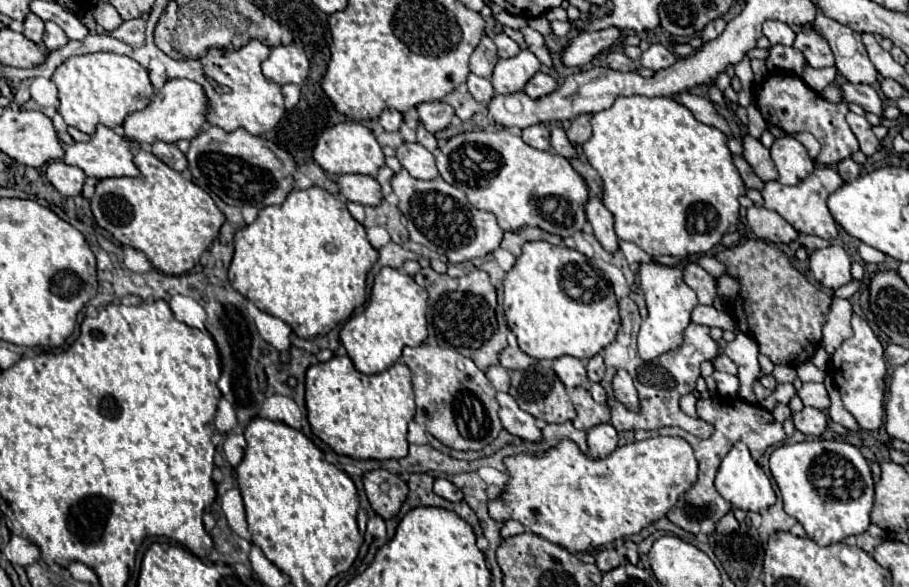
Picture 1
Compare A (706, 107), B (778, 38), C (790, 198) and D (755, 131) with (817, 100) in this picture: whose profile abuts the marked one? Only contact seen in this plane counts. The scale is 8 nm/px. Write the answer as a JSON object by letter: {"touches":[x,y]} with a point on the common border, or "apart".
{"A":"apart","B":"apart","C":{"touches":[826,165]},"D":{"touches":[760,113]}}

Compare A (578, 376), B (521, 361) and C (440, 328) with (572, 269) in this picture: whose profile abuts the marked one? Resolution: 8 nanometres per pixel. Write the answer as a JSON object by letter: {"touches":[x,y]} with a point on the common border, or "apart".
{"A":{"touches":[568,355]},"B":{"touches":[528,354]},"C":{"touches":[505,318]}}

